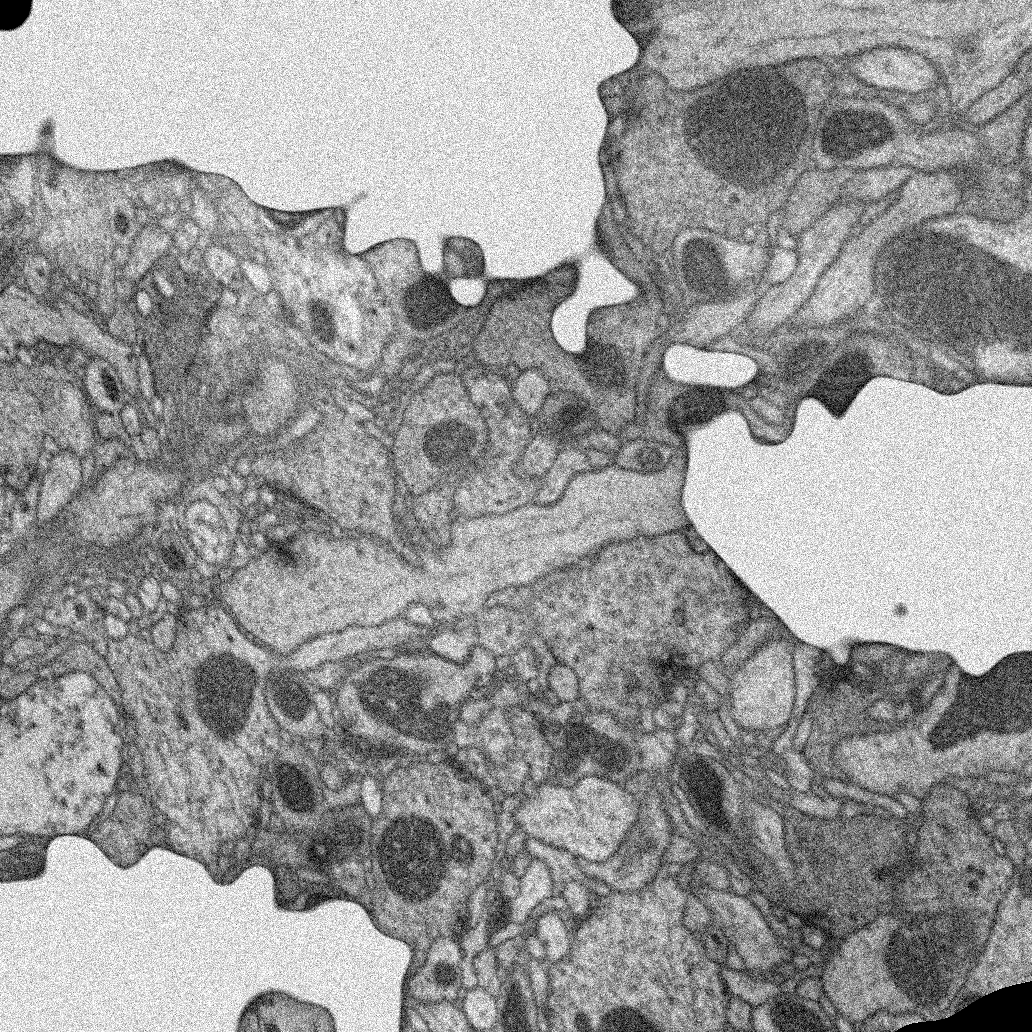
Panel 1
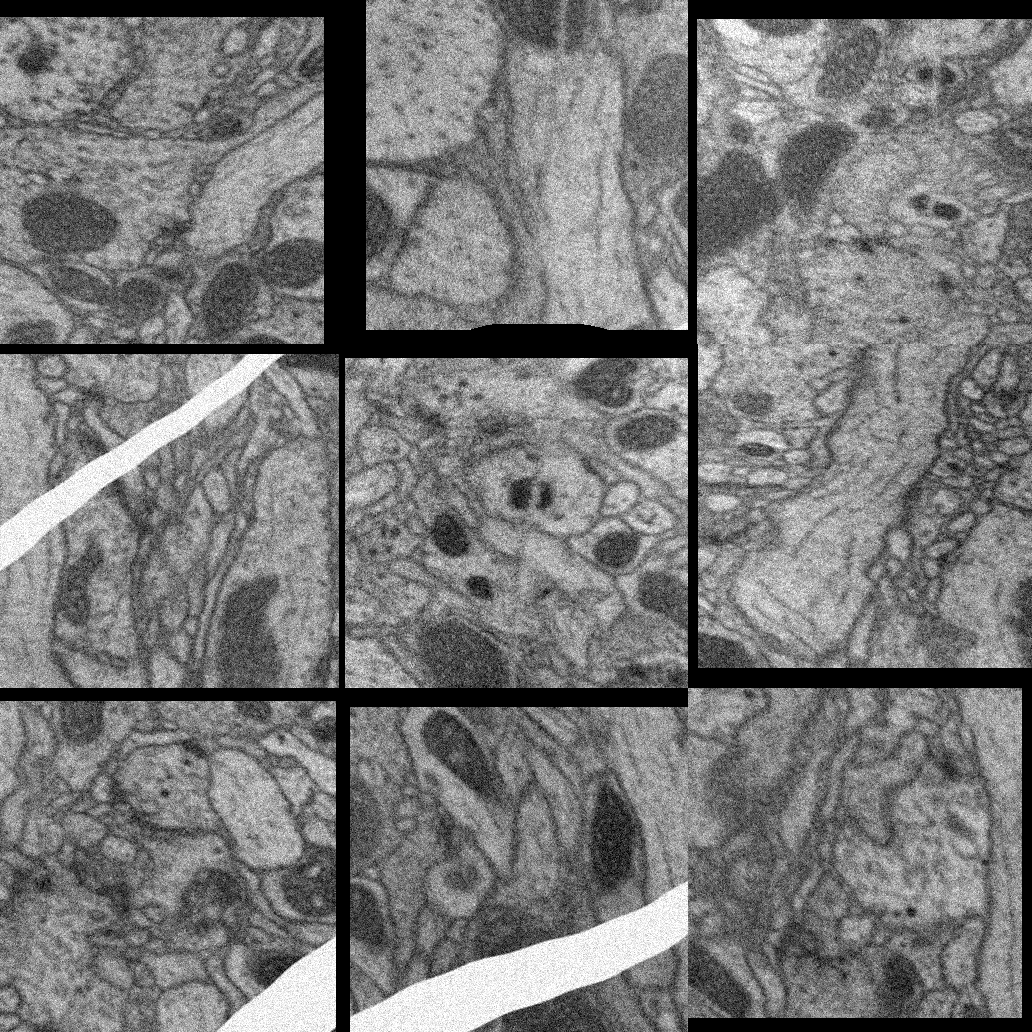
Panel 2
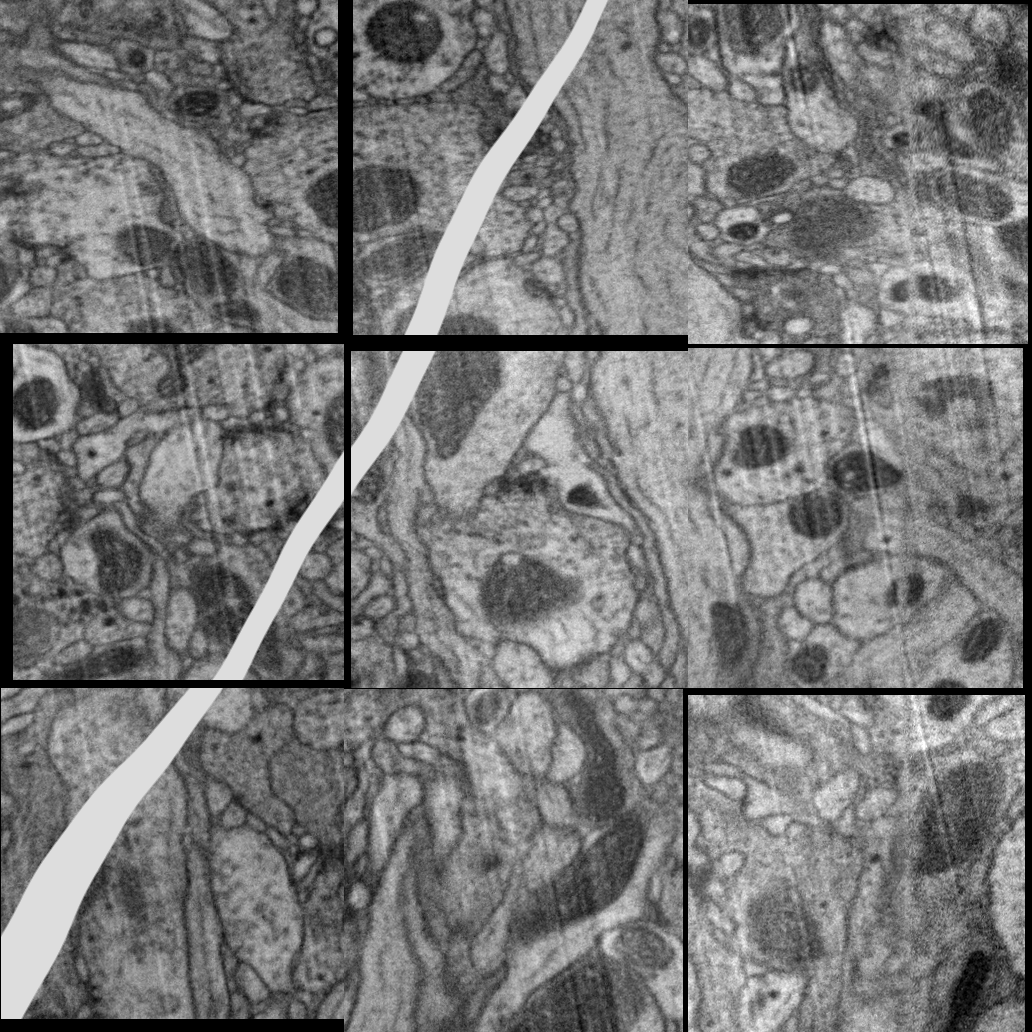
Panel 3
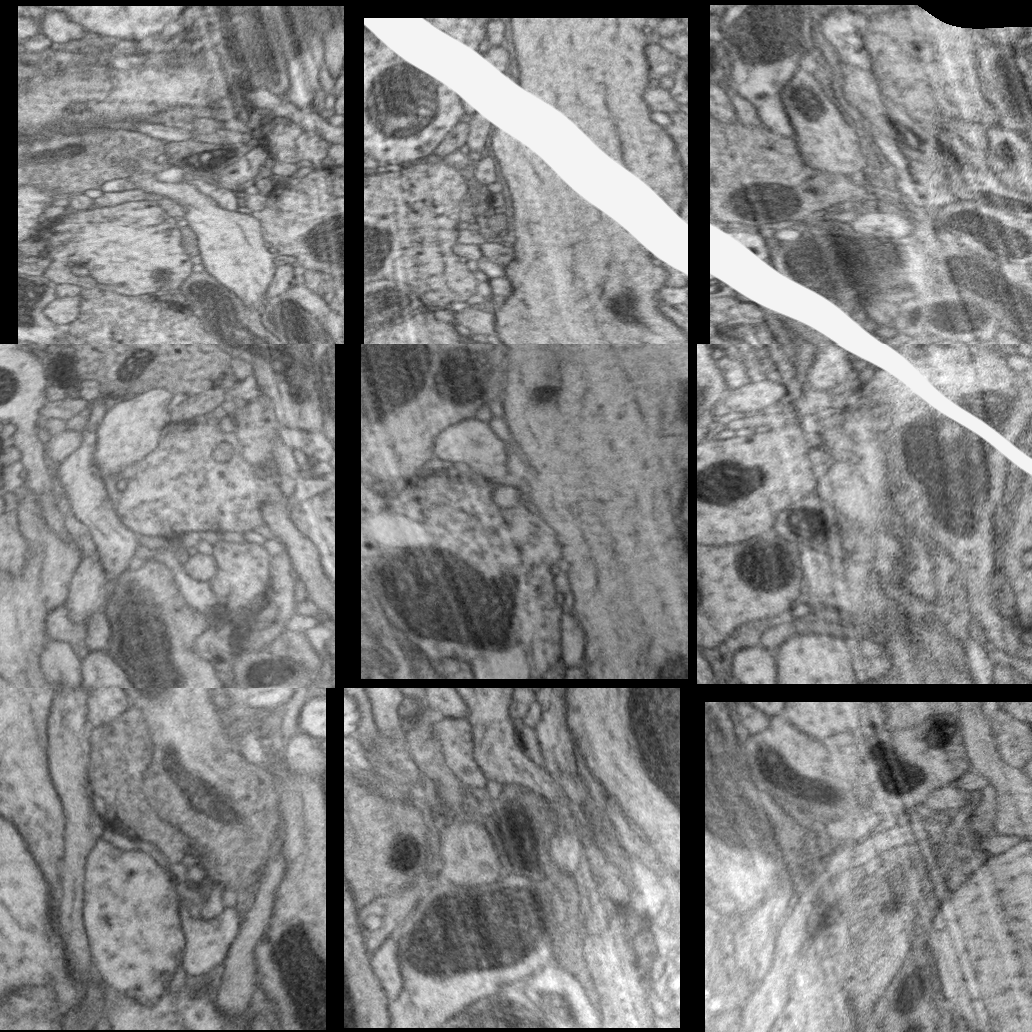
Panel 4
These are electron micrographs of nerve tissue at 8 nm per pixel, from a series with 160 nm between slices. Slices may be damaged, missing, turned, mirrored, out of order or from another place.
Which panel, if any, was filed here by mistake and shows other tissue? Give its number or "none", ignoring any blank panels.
none

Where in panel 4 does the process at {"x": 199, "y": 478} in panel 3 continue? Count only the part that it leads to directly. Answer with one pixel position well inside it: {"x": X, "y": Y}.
{"x": 130, "y": 432}

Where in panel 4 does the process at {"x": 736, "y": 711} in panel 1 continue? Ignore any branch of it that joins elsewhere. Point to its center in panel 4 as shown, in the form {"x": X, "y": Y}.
{"x": 106, "y": 700}

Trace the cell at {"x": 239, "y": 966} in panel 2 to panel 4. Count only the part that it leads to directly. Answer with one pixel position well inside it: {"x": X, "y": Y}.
{"x": 88, "y": 583}

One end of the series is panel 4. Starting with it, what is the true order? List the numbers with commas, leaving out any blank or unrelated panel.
4, 3, 2, 1

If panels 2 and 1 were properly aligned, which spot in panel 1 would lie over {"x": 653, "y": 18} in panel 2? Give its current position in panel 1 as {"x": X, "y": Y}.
{"x": 651, "y": 122}

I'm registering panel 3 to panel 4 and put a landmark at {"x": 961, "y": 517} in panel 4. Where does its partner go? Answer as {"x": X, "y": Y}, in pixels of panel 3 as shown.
{"x": 982, "y": 458}

